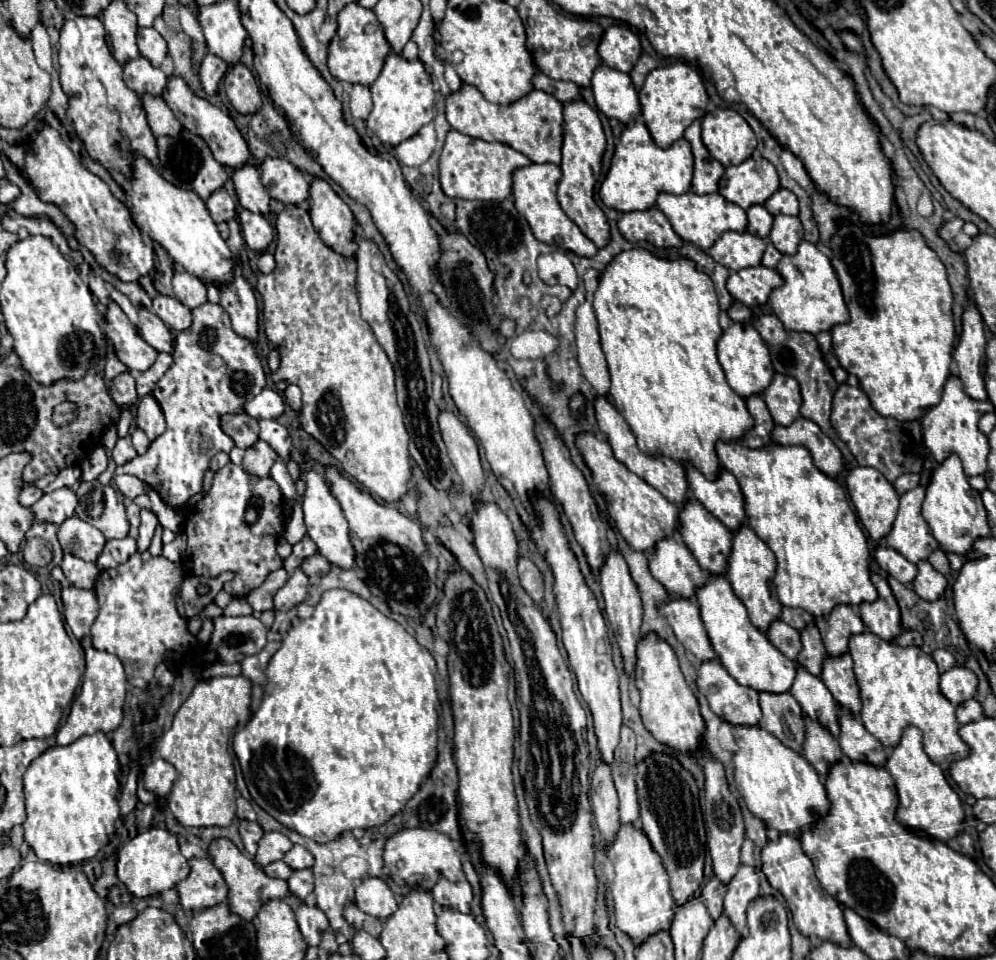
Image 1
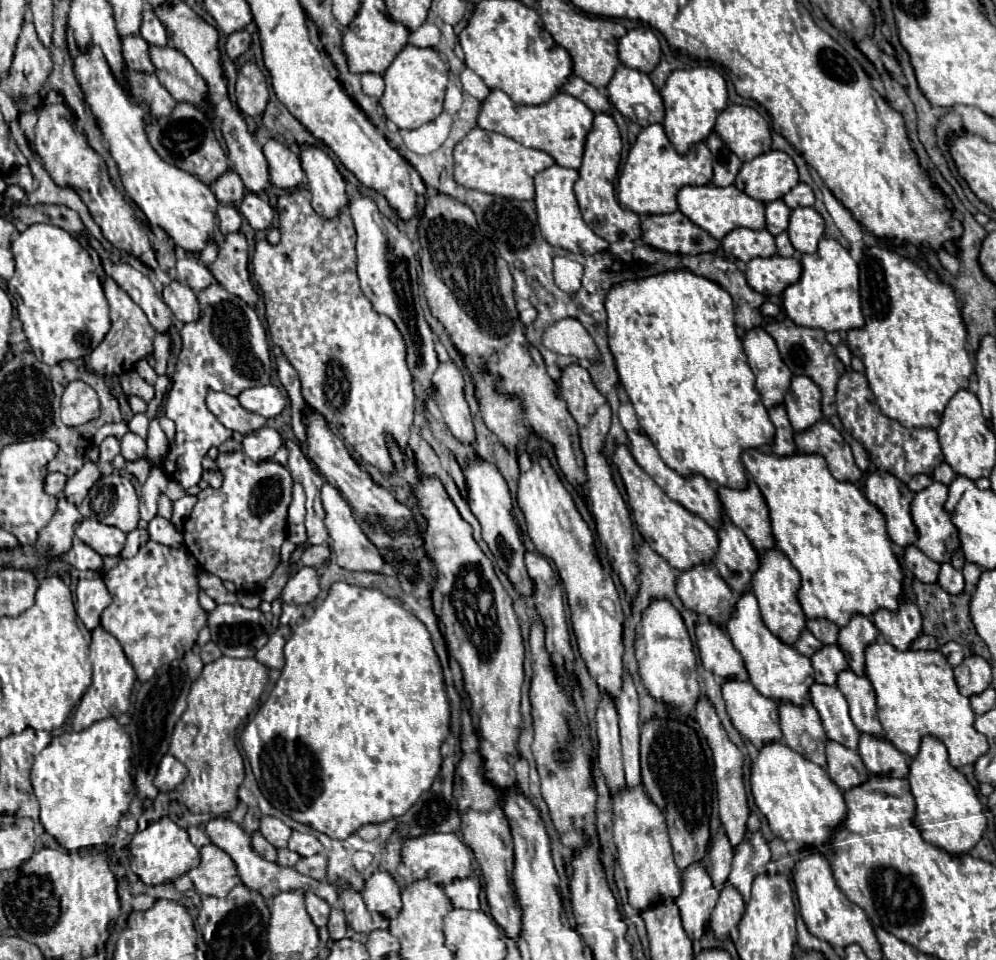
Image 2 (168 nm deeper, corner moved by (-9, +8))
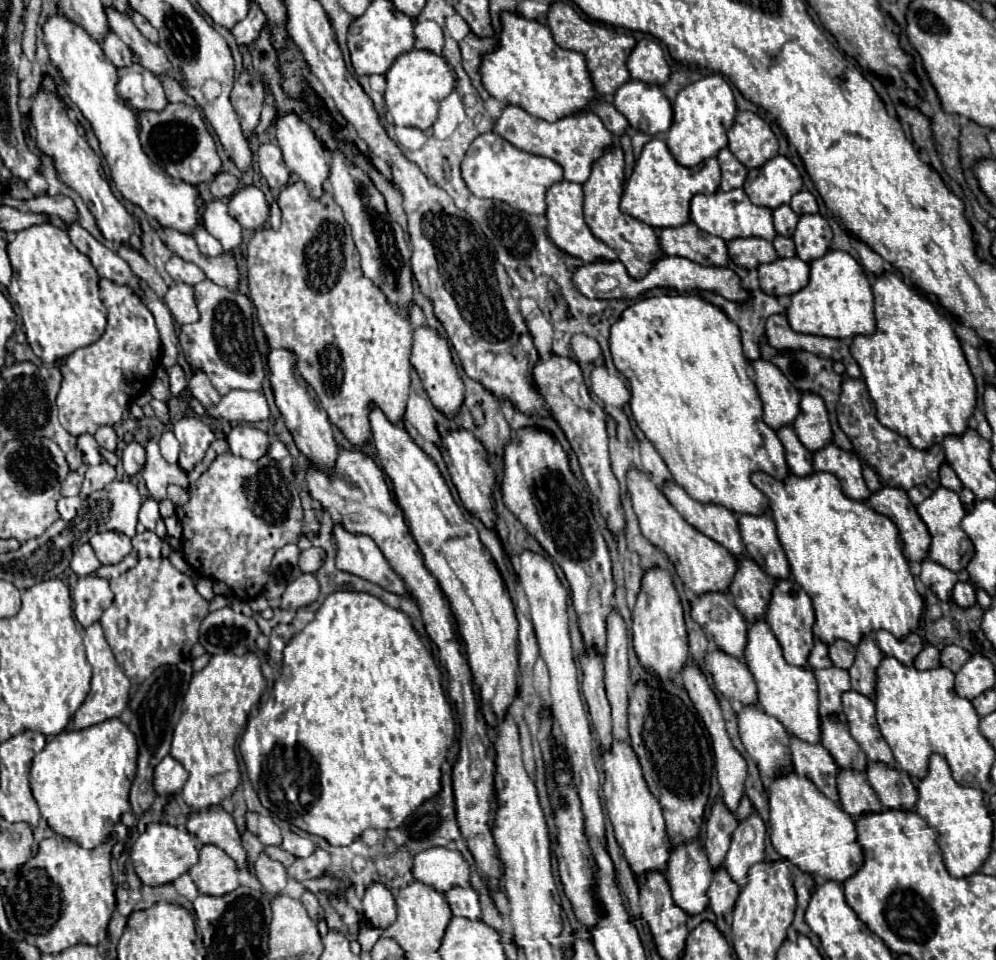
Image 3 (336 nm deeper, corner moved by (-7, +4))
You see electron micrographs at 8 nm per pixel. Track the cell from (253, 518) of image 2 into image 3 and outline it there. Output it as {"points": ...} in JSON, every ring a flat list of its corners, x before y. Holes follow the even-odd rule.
{"points":[[231,452,219,454,201,474,201,478,189,486,189,500,177,508,179,522,183,526,183,554,193,572,201,578,225,582,233,594,241,600,253,600,263,592,267,582,273,554,285,544,297,544,303,536,303,510,299,488,293,478,293,468,263,456,255,462,233,456]]}

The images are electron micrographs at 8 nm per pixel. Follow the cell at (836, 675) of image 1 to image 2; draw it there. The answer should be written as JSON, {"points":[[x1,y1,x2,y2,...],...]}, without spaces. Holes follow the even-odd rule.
{"points":[[843,670,837,676,837,688,849,702,849,714,857,730,881,738,883,728,877,718,877,704,871,682,865,676,855,674,853,670]]}

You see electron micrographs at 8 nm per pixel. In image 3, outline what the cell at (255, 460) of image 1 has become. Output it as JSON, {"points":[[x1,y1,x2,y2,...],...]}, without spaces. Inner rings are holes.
{"points":[[237,424,229,428,227,444,229,444,231,454,247,458,247,460,259,460,261,456,267,454,269,436,263,430]]}

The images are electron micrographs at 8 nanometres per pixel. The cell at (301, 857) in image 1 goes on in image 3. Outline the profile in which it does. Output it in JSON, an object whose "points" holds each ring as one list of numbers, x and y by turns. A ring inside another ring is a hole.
{"points":[[285,832,283,834,281,848,287,850,287,852,291,852,297,858,305,858,305,856,311,856,313,854,315,844,309,838,303,838,303,836,295,834,295,832]]}

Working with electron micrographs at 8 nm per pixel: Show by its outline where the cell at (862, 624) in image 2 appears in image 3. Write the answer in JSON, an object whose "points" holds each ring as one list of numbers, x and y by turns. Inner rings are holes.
{"points":[[863,638,857,646,855,664,849,668,851,688,867,698,875,696,875,670,883,660,883,652,875,646,871,638]]}

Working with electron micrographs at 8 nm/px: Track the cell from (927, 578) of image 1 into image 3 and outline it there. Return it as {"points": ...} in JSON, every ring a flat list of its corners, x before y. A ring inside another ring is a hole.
{"points":[[957,582,953,588,953,600,961,608,971,608,977,602,977,596,973,598,973,584,971,582]]}

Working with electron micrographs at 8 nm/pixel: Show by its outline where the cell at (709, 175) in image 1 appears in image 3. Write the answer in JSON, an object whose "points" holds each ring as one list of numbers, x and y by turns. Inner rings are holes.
{"points":[[723,148,717,156,719,166,721,166,721,190,733,190,733,188,741,188,745,178,747,178,747,168,731,154,729,148]]}

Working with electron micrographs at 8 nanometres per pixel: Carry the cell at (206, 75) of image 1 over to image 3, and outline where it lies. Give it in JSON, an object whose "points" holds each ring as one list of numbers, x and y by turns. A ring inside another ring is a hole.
{"points":[[251,2,249,4,249,14,241,22,237,22,231,32,235,34,237,44,251,44,265,26,267,26,267,16,259,8,259,4]]}

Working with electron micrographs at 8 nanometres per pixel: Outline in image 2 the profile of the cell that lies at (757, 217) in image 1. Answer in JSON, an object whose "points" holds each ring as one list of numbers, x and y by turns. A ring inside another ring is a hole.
{"points":[[773,200,765,204,765,220,767,220,767,230,777,236,787,230,789,224,789,214,791,210,785,206,783,200]]}

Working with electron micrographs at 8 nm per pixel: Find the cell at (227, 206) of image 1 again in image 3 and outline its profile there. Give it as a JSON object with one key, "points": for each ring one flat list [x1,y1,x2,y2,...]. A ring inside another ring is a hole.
{"points":[[219,172,211,182,211,194,213,194,213,198,227,200,237,190,237,186,239,186,239,182,235,176,231,176,227,172]]}

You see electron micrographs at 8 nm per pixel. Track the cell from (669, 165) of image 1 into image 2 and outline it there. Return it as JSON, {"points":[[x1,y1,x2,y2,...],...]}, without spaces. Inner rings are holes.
{"points":[[661,124,645,126,629,150,627,162,619,176,619,204,639,216,669,214,677,210,677,190,681,186,705,186,711,182,711,152,705,142,697,142,687,154,677,154,665,136]]}

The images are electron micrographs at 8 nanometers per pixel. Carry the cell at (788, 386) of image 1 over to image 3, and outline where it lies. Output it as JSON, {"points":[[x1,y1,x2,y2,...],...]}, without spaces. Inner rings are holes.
{"points":[[803,394,801,412,793,424,793,430,801,444,811,452,819,450,819,446,827,446,827,442,833,442,827,408,819,396]]}

